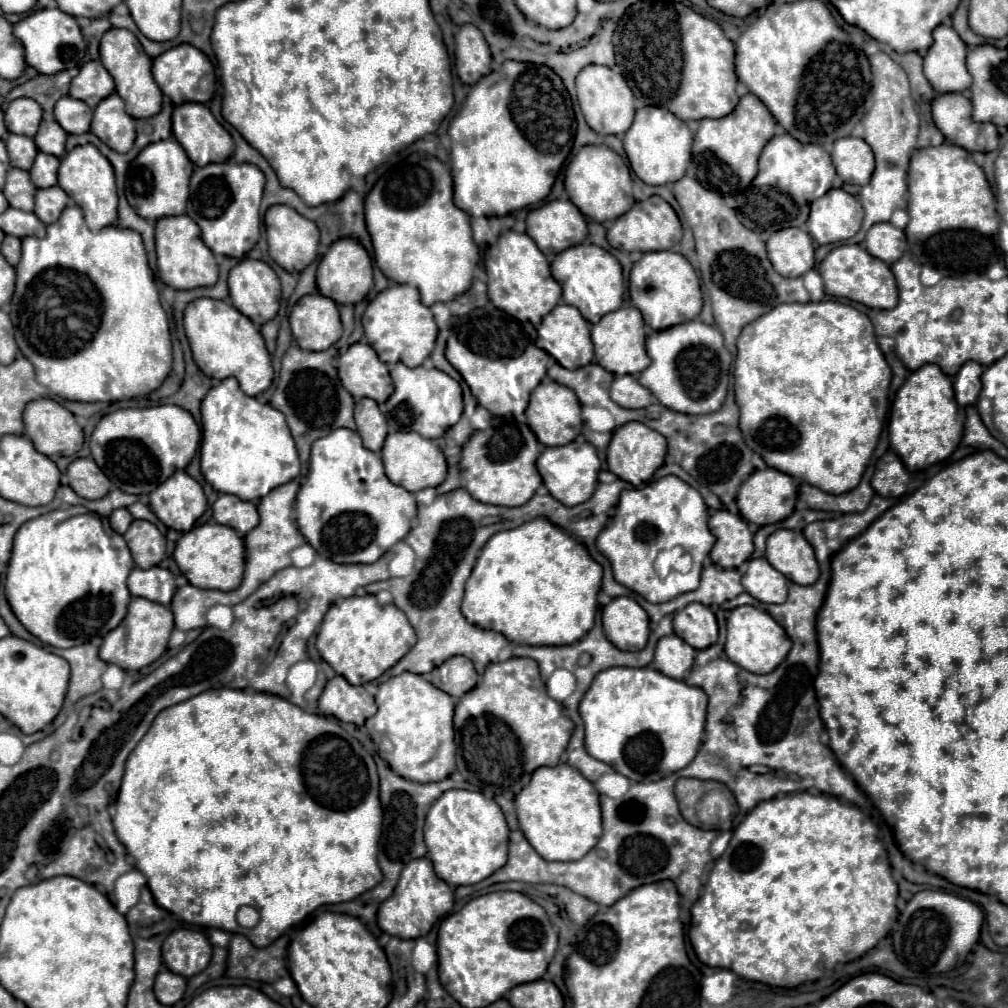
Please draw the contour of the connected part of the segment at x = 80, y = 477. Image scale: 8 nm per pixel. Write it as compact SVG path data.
M93 458L73 460L67 468L67 478L69 478L69 486L81 498L87 498L87 500L103 498L111 488L109 478L99 470L99 466L95 466Z

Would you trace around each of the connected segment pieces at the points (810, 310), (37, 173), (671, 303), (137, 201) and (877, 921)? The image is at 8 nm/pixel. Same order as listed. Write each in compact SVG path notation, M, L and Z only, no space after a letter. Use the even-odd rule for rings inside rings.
M825 300L825 302L785 302L779 304L775 308L771 308L767 314L761 314L759 318L755 318L753 322L749 322L739 338L737 338L737 358L735 358L735 370L733 370L733 378L735 378L735 402L739 406L741 418L739 418L739 430L743 434L743 440L747 442L747 446L759 454L765 464L769 468L775 468L779 472L785 472L801 482L807 482L811 486L817 486L823 492L829 494L845 494L847 490L853 490L859 480L861 474L865 470L865 466L869 464L869 458L877 446L887 410L889 410L889 398L887 398L887 390L889 390L889 382L891 382L891 368L883 358L883 352L877 344L877 336L873 332L871 320L855 310L849 304L843 302L835 302L835 300Z
M39 152L37 158L35 158L33 168L29 170L29 174L31 174L31 180L37 188L49 188L49 186L57 184L55 182L57 170L59 170L59 158Z
M645 252L639 262L633 264L629 276L631 302L641 310L643 320L653 330L665 330L679 322L689 322L699 316L703 306L703 294L699 278L685 256L675 252Z
M175 138L153 142L147 146L131 164L127 182L125 182L125 196L127 202L137 210L139 216L155 222L163 216L177 216L185 212L185 204L189 198L189 178L193 174L193 164L187 158L185 150L175 142Z
M795 792L787 794L783 798L773 798L765 800L759 806L755 806L747 818L735 828L731 842L727 850L715 860L715 866L709 874L709 882L703 888L701 898L695 902L695 918L693 918L693 908L691 908L691 928L689 928L689 940L691 946L697 954L697 958L707 964L707 966L717 966L717 968L729 968L735 974L763 982L769 986L783 986L783 988L793 988L809 980L817 980L823 972L825 966L833 966L835 962L847 962L863 956L867 950L875 948L881 938L885 938L891 930L891 924L897 918L897 884L891 876L891 868L887 862L887 852L883 844L877 838L877 826L855 806L847 806L845 802L833 798L833 796L815 796L809 792Z

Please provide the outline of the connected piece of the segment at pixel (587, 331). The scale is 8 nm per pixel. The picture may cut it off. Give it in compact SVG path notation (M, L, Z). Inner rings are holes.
M559 304L555 306L541 322L539 338L535 342L541 350L549 352L563 368L579 368L593 360L593 346L591 346L591 324L575 310L575 306Z

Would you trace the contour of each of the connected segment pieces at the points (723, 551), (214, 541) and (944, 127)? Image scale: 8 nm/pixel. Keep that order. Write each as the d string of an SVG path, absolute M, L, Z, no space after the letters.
M721 508L709 518L709 528L717 542L711 550L711 560L721 568L737 568L753 554L753 534L743 516Z
M201 524L193 530L185 532L175 546L173 558L183 572L183 576L197 588L205 590L235 590L243 578L243 564L245 564L245 546L243 538L237 536L235 530L223 524Z
M941 94L931 104L933 120L947 142L969 152L989 152L999 146L995 124L971 120L971 102L963 94Z

